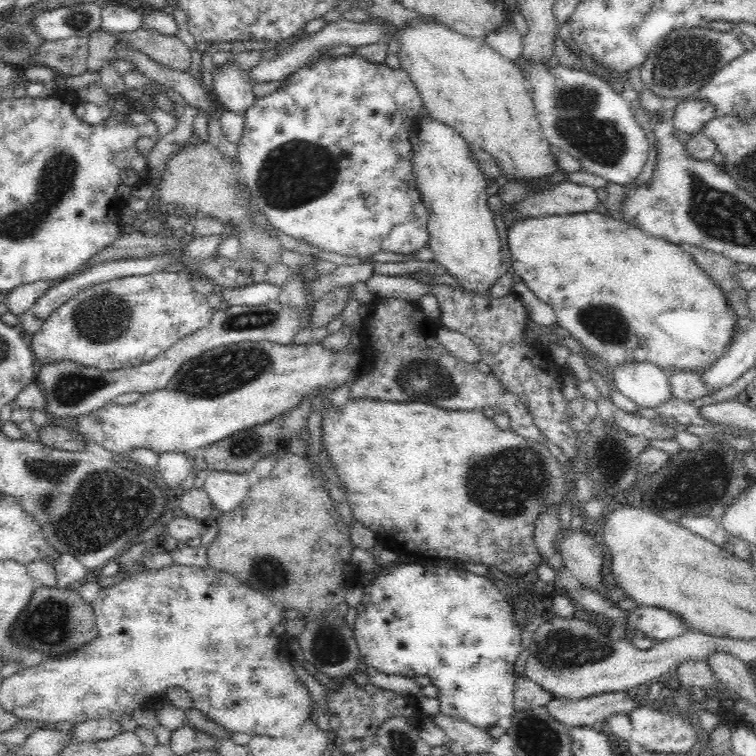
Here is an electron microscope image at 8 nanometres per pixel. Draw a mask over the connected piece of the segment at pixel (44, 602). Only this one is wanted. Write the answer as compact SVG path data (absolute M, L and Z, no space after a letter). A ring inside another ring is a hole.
M36 586L28 604L20 610L16 621L11 625L9 640L34 650L41 650L45 656L62 656L90 643L98 636L93 607L80 596L76 587L56 589L50 586Z

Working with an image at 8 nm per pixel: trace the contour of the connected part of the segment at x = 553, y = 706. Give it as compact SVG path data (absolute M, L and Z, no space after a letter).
M618 691L590 695L578 700L553 698L544 709L568 728L600 727L612 714L628 714L638 704L634 694Z

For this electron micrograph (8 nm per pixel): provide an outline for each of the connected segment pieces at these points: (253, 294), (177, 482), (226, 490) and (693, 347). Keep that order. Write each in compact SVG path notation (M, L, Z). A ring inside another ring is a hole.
M262 281L240 288L221 288L222 300L226 300L229 306L260 306L276 301L279 296L280 287L272 286L267 281Z
M165 452L159 456L156 470L166 487L178 488L192 479L192 464L194 459L187 453Z
M208 470L203 490L209 500L218 510L218 515L235 510L249 492L250 480L248 473L232 473L216 470Z
M595 210L521 219L510 216L509 219L506 239L512 273L520 277L538 300L551 306L560 327L566 328L591 353L606 360L608 366L652 362L663 370L677 368L700 374L731 345L732 326L737 324L739 316L724 299L719 285L680 245L650 236L635 224ZM668 312L674 312L674 316L662 318ZM642 336L648 338L646 344L638 344Z

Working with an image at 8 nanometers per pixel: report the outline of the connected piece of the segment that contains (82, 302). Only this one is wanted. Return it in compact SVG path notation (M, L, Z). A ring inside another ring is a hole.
M187 269L123 276L90 286L61 304L29 341L37 363L71 360L100 370L128 368L152 362L175 342L208 326L213 313L207 297L194 292Z

